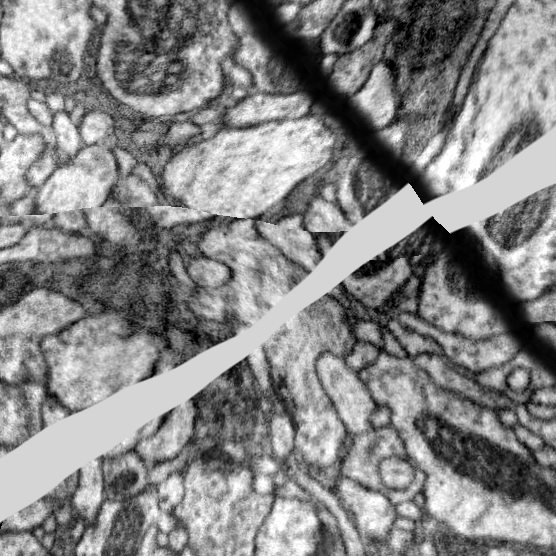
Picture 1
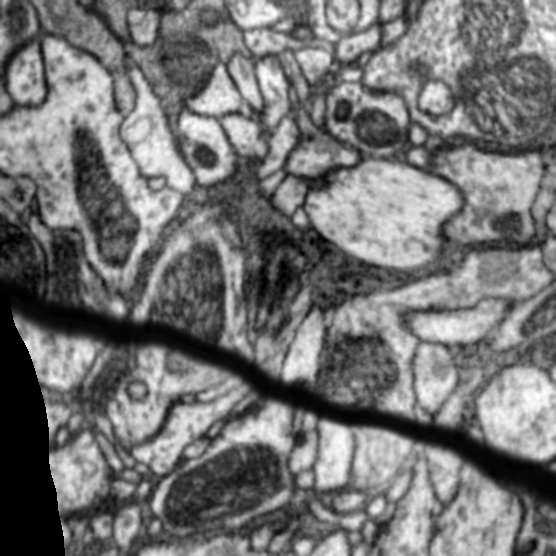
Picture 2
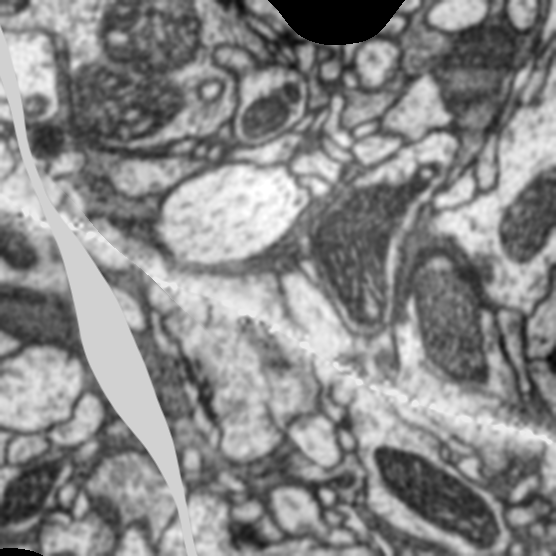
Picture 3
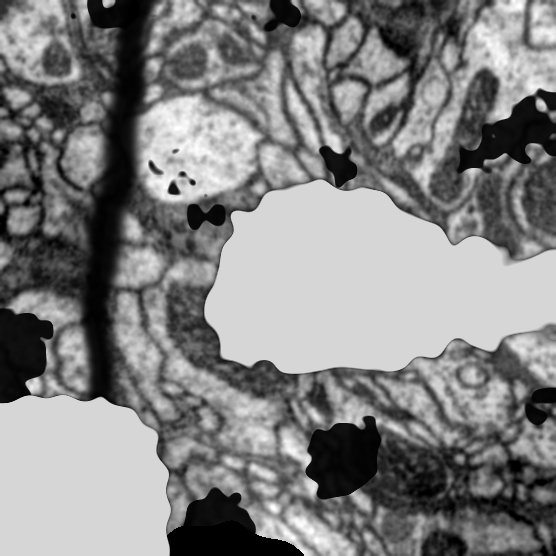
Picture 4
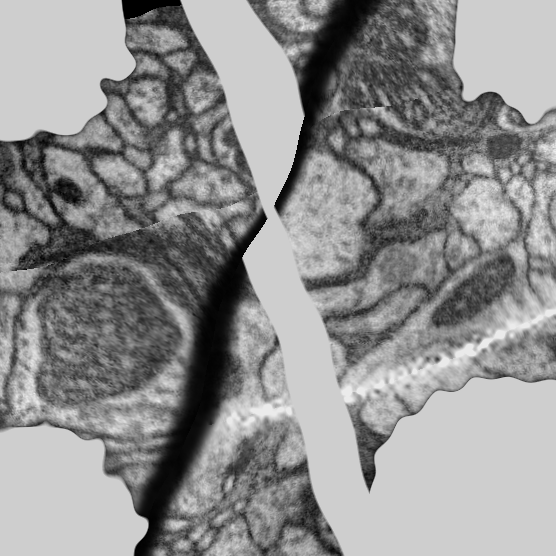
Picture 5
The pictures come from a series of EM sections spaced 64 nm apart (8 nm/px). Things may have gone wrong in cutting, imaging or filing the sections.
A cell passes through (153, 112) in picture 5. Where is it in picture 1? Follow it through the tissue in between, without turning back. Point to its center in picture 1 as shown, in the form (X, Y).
(348, 31)

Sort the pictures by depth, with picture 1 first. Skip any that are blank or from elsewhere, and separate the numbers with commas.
1, 3, 5, 2, 4

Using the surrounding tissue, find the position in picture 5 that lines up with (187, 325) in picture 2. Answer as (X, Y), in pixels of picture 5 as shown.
(99, 310)

